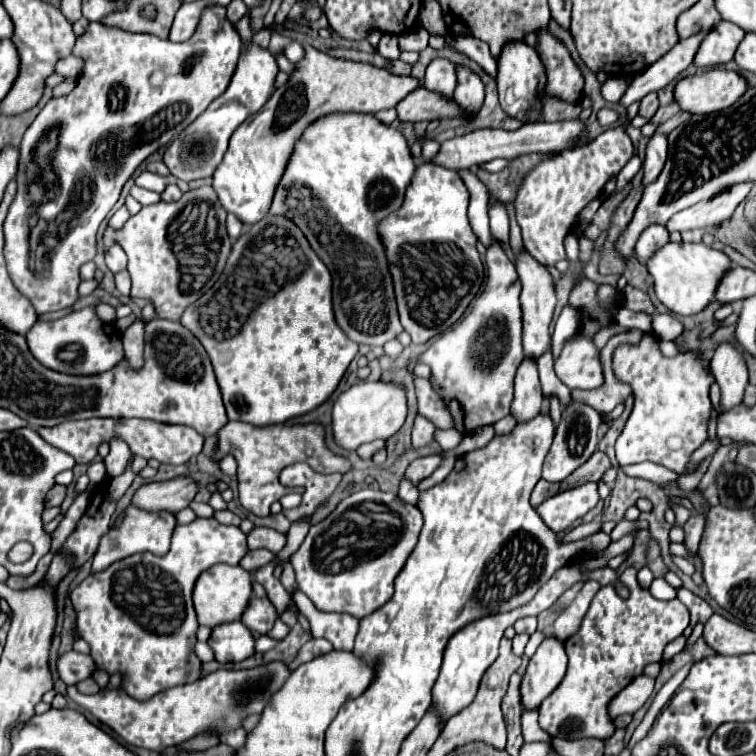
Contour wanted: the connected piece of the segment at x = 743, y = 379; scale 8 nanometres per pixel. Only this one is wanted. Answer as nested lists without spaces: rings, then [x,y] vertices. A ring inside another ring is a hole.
[[[723,342],[717,346],[713,360],[711,360],[711,370],[717,378],[717,384],[721,388],[721,406],[727,412],[731,406],[741,404],[745,386],[749,382],[747,376],[747,364],[743,354],[729,342]]]

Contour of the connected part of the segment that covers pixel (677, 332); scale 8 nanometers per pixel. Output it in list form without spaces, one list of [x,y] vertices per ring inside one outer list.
[[[655,314],[655,326],[653,332],[659,340],[671,340],[675,342],[683,334],[683,324],[673,314]]]

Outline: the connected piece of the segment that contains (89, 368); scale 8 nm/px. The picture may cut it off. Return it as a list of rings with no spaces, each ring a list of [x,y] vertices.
[[[95,306],[71,312],[53,322],[35,322],[35,326],[27,332],[27,344],[31,354],[45,368],[71,376],[95,376],[113,370],[113,366],[123,360],[121,332],[115,328],[115,324],[99,320],[99,316],[95,314]]]

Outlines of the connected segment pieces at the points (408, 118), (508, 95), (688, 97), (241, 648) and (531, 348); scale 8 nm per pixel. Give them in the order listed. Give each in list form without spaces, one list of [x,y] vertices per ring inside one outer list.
[[[417,88],[409,92],[395,106],[395,110],[397,110],[397,118],[403,122],[421,122],[441,116],[463,116],[463,112],[459,112],[459,106],[455,106],[455,100],[447,100],[425,88]]]
[[[511,42],[503,48],[503,54],[499,56],[499,74],[497,74],[497,86],[499,86],[499,102],[501,108],[513,116],[515,120],[523,124],[531,122],[559,122],[561,118],[573,118],[573,108],[577,108],[577,102],[565,102],[559,98],[551,98],[545,94],[545,66],[539,58],[539,54],[527,46],[525,42]]]
[[[711,68],[681,78],[673,88],[673,96],[679,108],[689,114],[711,114],[731,106],[743,90],[747,90],[747,82],[739,72]]]
[[[239,620],[225,622],[223,626],[215,626],[211,630],[207,644],[211,646],[215,660],[219,664],[241,662],[255,654],[255,650],[253,650],[255,640],[253,640],[251,632]]]
[[[527,250],[521,254],[515,254],[515,268],[521,280],[521,310],[523,310],[523,350],[525,356],[539,358],[545,350],[551,348],[551,334],[549,334],[549,324],[553,318],[557,294],[555,294],[555,282],[549,270],[539,264]]]

